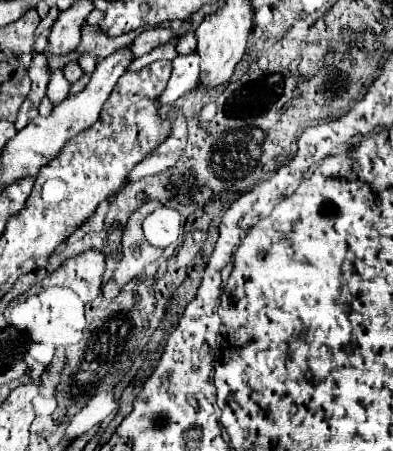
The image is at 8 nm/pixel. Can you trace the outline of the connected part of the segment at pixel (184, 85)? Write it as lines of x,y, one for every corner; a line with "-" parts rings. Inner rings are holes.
198,52
176,56
172,76
168,80
168,86
166,86
164,94
160,96
160,102
162,104
176,102
182,94
186,94
186,92
190,92
192,88
198,86
198,76
200,76

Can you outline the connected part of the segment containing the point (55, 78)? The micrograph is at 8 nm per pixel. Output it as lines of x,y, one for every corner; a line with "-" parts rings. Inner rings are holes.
56,70
50,78
50,84
48,84
48,98
50,102
54,104
54,107
60,104
66,96
68,96
70,90
70,82
64,78
64,72
62,70

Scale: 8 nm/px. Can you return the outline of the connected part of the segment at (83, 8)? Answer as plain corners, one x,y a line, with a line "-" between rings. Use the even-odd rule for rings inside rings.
74,2
68,10
60,12
48,36
52,54
68,54
80,44
80,28
86,22
86,16
92,12
92,8
92,2

